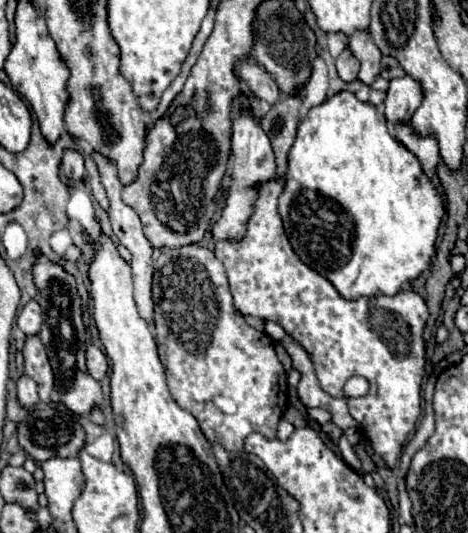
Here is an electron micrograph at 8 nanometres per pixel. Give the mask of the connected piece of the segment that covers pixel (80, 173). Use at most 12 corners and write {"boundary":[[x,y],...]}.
{"boundary":[[65,150],[61,170],[71,180],[83,180],[83,156]]}

